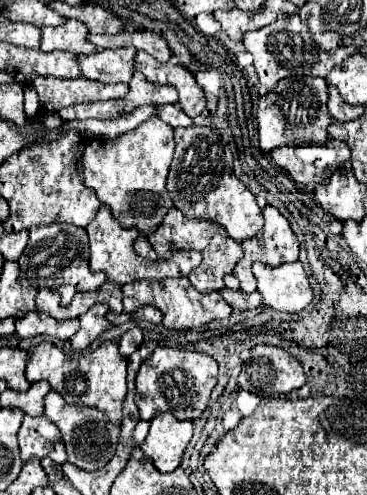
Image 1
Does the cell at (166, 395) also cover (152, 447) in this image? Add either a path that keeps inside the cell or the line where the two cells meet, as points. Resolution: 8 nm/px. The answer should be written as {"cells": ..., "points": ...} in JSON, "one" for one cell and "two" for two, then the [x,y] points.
{"cells":"two","points":[[149,422],[156,414],[162,412],[169,412],[171,415],[174,415],[177,419],[179,419],[179,421],[193,422]]}

